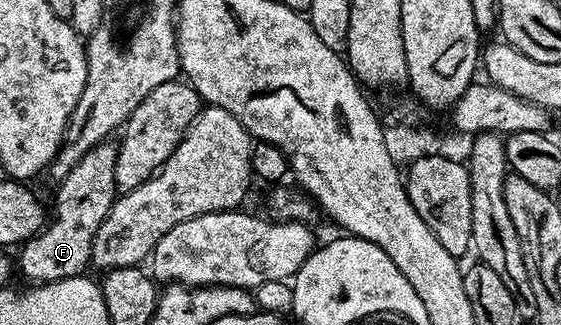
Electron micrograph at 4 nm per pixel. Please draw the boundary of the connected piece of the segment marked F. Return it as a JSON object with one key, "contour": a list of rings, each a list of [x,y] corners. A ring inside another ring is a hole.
{"contour":[[[113,140],[101,141],[94,145],[68,171],[68,175],[61,178],[58,194],[54,197],[54,213],[47,220],[45,226],[31,241],[21,246],[22,254],[16,257],[16,269],[23,273],[30,280],[30,283],[41,283],[44,281],[59,281],[69,277],[83,276],[91,268],[90,256],[92,255],[92,243],[96,239],[96,231],[100,231],[100,223],[108,215],[108,211],[116,200],[116,155],[118,154],[117,144]]]}

